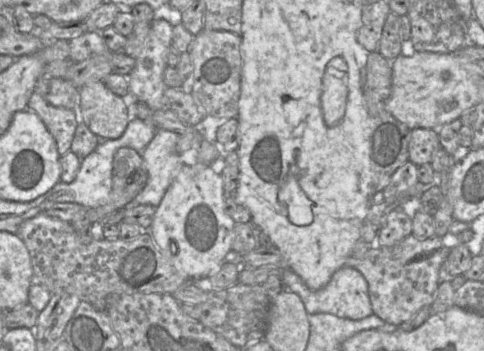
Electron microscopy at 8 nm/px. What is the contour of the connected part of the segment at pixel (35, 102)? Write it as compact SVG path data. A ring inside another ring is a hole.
M36 90L28 101L27 109L35 112L42 119L56 141L60 156L71 150L72 141L78 126L73 109L56 107L50 104Z

